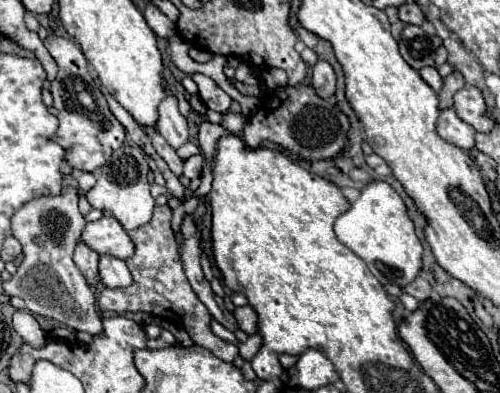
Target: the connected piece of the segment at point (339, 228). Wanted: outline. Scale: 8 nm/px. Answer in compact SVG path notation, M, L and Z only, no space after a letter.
M370 182L350 210L338 216L334 232L346 248L368 264L370 272L382 284L406 286L422 268L422 242L416 236L414 222L408 216L402 196L386 182Z

